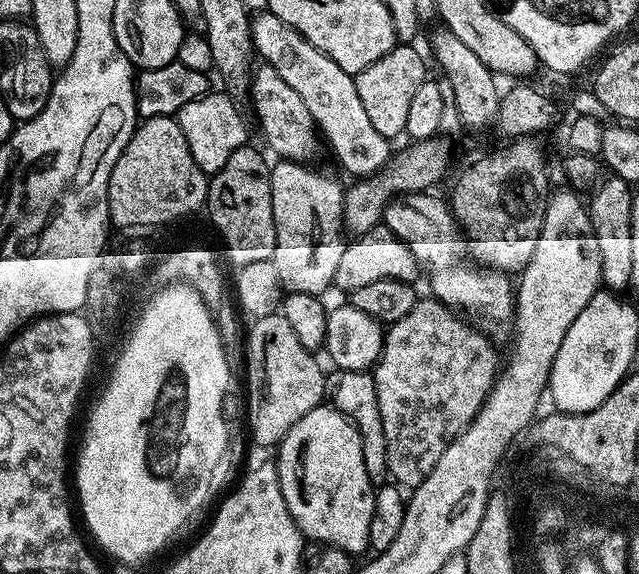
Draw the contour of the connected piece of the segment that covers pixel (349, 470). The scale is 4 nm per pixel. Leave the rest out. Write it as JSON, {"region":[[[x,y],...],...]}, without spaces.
{"region":[[[333,404],[317,405],[288,435],[284,435],[282,444],[277,446],[276,464],[280,491],[284,495],[284,503],[300,530],[303,538],[322,541],[323,546],[342,549],[345,553],[357,555],[370,549],[368,527],[372,523],[374,510],[375,482],[368,479],[368,471],[364,471],[364,451],[360,448],[360,435],[356,427]]]}

